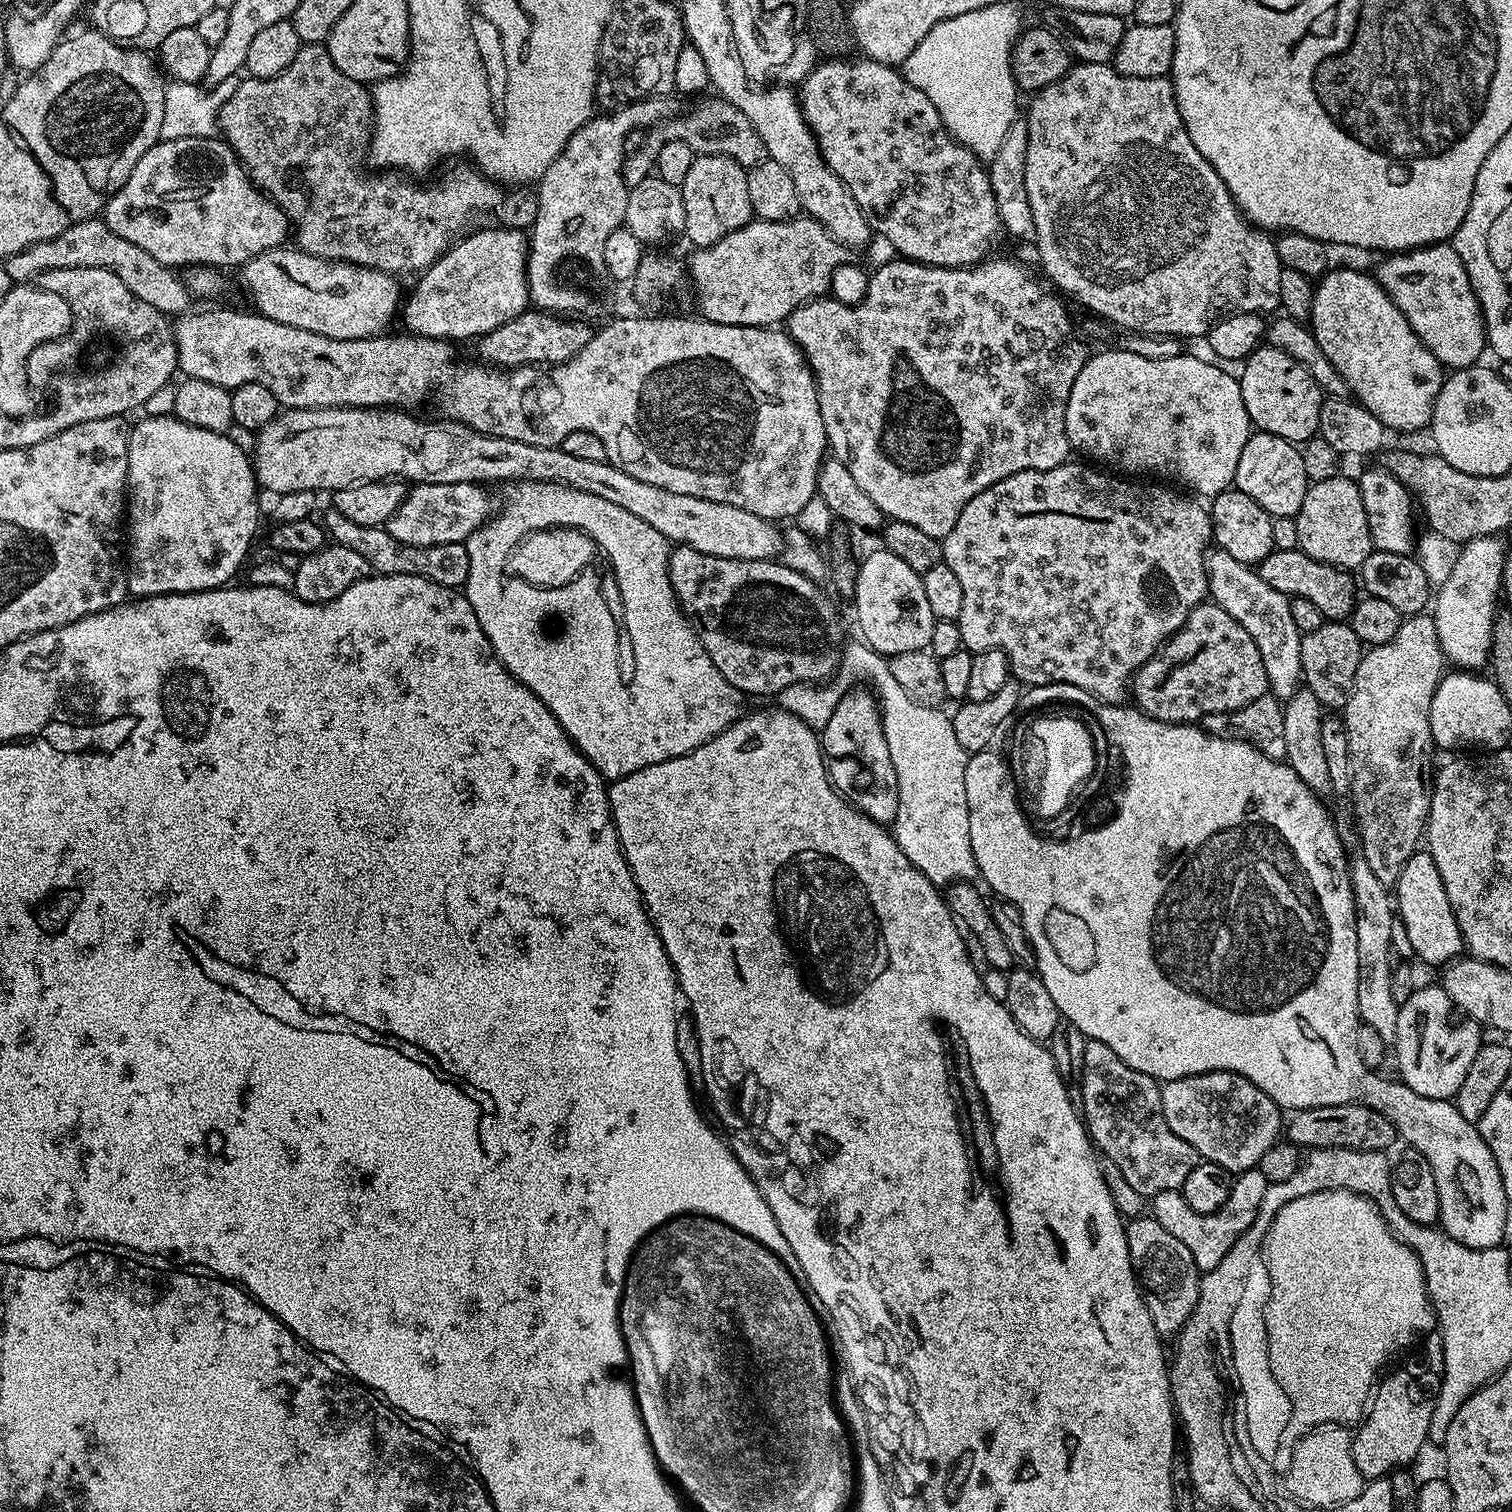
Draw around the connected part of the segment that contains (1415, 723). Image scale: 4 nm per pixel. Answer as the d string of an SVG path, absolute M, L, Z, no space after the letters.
M1428 614L1409 616L1401 623L1398 634L1394 634L1394 638L1390 638L1390 642L1369 647L1361 655L1360 665L1352 683L1352 690L1349 692L1348 701L1345 702L1342 709L1342 719L1346 726L1346 736L1350 738L1350 770L1352 771L1350 797L1352 796L1352 808L1356 811L1356 824L1360 827L1360 848L1364 851L1361 853L1366 864L1370 866L1370 870L1378 877L1378 882L1382 882L1382 886L1386 886L1389 890L1395 889L1396 883L1402 878L1402 868L1406 866L1408 859L1421 847L1422 837L1426 832L1428 807L1432 801L1428 763L1432 760L1432 752L1434 753L1430 718L1428 715L1430 714L1430 706L1436 693L1436 687L1440 685L1440 678L1445 675L1445 672L1446 661L1442 646L1438 642L1438 630L1436 629L1435 619Z

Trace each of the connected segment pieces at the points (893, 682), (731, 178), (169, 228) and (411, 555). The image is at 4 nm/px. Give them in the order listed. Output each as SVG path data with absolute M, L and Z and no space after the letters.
M871 650L865 651L865 653L864 660L857 662L856 670L860 675L865 676L866 679L872 680L870 688L880 705L880 721L884 724L886 746L890 746L890 762L894 762L894 774L898 774L898 814L894 821L894 835L898 846L902 850L902 854L906 854L906 858L910 858L912 865L918 870L922 870L922 874L926 874L926 878L930 878L930 882L934 885L947 886L957 882L975 881L978 873L974 850L970 846L970 814L966 806L966 766L968 765L969 753L965 752L962 746L958 746L958 738L954 738L952 717L947 711L945 713L940 712L944 710L939 707L931 708L925 704L914 702L914 698L910 698L910 694L906 694L906 690L902 690L902 686L898 686L898 681L894 678L894 674L890 674L889 657L882 656L880 653Z
M697 155L696 161L686 173L686 182L679 185L682 203L686 210L683 235L688 236L692 246L705 248L746 226L753 219L750 206L750 189L747 188L748 173L734 158L729 156Z
M187 136L173 140L157 140L154 146L150 146L150 150L146 150L146 154L142 154L142 158L138 158L138 166L134 166L134 170L130 170L130 178L126 178L123 186L108 199L108 203L102 209L102 219L106 226L110 226L110 230L114 230L119 236L126 238L126 242L134 242L134 246L142 246L142 250L146 250L146 254L158 258L160 264L173 270L180 270L180 267L183 269L185 266L211 266L217 270L228 270L231 264L243 266L250 258L271 248L281 247L287 241L284 239L287 236L289 239L290 236L290 225L284 211L265 192L260 191L252 183L244 170L244 165L236 157L235 150L223 139L212 136Z
M334 507L327 509L322 527L335 543L346 546L346 550L354 550L362 554L366 562L370 562L373 573L389 576L390 574L402 574L403 572L415 573L424 576L427 580L438 582L447 588L463 589L466 578L470 574L470 554L466 554L463 544L443 544L442 546L430 546L417 549L410 545L398 542L392 537L384 526L358 526L358 522L350 522L350 518L342 518Z

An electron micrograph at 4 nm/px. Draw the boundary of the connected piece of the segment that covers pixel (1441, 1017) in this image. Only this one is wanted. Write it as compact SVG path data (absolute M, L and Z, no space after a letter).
M1424 986L1417 987L1416 991L1410 994L1410 998L1406 998L1406 1002L1400 1005L1400 1013L1398 1014L1398 1034L1396 1035L1396 1043L1394 1051L1396 1051L1396 1064L1400 1067L1399 1079L1406 1086L1410 1086L1410 1090L1414 1090L1418 1094L1422 1094L1426 1098L1438 1098L1439 1100L1452 1100L1456 1092L1462 1086L1462 1082L1466 1082L1466 1070L1470 1070L1470 1062L1474 1062L1474 1054L1478 1054L1482 1043L1481 1025L1477 1024L1471 1018L1460 1018L1464 1020L1452 1020L1452 1012L1454 1013L1454 1005L1452 999L1446 994L1446 990L1442 986L1436 988L1424 988Z

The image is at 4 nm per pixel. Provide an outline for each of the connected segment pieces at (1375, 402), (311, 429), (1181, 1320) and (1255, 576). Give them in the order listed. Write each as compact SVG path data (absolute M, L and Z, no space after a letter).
M1333 267L1319 277L1312 293L1310 327L1314 338L1318 338L1318 346L1322 346L1322 354L1326 354L1326 358L1330 358L1330 362L1334 362L1334 370L1338 370L1338 374L1342 374L1342 378L1346 378L1346 386L1356 403L1362 405L1366 410L1370 410L1370 414L1374 414L1374 418L1378 418L1378 422L1382 422L1385 429L1392 431L1393 428L1396 432L1416 432L1419 428L1427 429L1432 422L1435 398L1439 394L1440 387L1444 384L1445 369L1438 362L1438 358L1434 358L1434 354L1430 349L1421 342L1418 334L1414 334L1410 322L1406 322L1402 310L1398 310L1398 306L1394 306L1394 302L1386 294L1386 290L1376 283L1375 275L1368 273L1367 276L1366 273L1359 272L1356 268L1335 268Z
M284 408L277 411L276 416L264 428L255 433L256 449L251 449L250 459L252 461L252 471L256 473L256 483L263 491L265 488L266 491L272 492L271 494L290 494L294 490L302 490L313 494L319 494L319 492L331 494L355 484L374 484L389 478L399 478L412 484L466 482L467 484L479 484L481 486L488 486L488 483L494 480L504 480L503 482L545 480L555 484L565 484L574 490L586 490L588 494L598 494L598 498L606 498L606 502L614 502L614 506L622 506L622 510L630 510L630 514L635 514L637 518L642 518L642 522L654 526L654 530L658 530L658 534L662 534L673 545L693 548L702 554L714 554L718 558L734 558L735 560L776 560L781 555L785 545L781 529L773 521L758 518L758 514L750 514L746 510L738 510L738 506L726 506L722 502L710 502L706 498L694 498L690 494L674 494L674 490L662 490L662 486L650 486L650 482L642 482L639 478L633 478L630 474L626 474L626 470L618 470L618 466L608 463L607 459L590 462L583 458L573 458L571 454L566 454L566 450L562 450L558 446L555 448L530 446L526 442L514 442L510 438L475 432L465 424L451 422L431 424L430 421L419 420L416 416L419 415L409 414L404 410L385 410L382 408Z
M1143 1214L1135 1219L1129 1219L1124 1233L1126 1234L1126 1246L1130 1250L1130 1262L1136 1275L1136 1282L1140 1285L1140 1296L1154 1322L1154 1330L1162 1338L1179 1336L1180 1331L1186 1326L1190 1314L1194 1314L1194 1306L1198 1306L1202 1279L1200 1267L1194 1262L1190 1250L1186 1250L1186 1246L1182 1246L1182 1242L1178 1242L1178 1238L1174 1238L1174 1234L1169 1234L1162 1227L1162 1222L1155 1220L1151 1214Z
M1213 547L1205 555L1204 569L1208 572L1208 596L1211 603L1226 610L1226 614L1230 614L1230 618L1234 618L1234 622L1238 622L1242 626L1242 630L1246 630L1246 634L1250 634L1250 638L1254 638L1254 646L1258 646L1258 654L1262 654L1262 666L1266 666L1266 678L1271 695L1281 702L1287 702L1301 688L1304 674L1302 646L1300 645L1302 634L1298 630L1298 626L1294 626L1294 618L1290 614L1289 597L1274 590L1274 586L1266 586L1266 582L1262 582L1260 573L1255 567L1238 562L1238 558L1230 558L1230 554L1226 554L1226 550L1221 548Z

